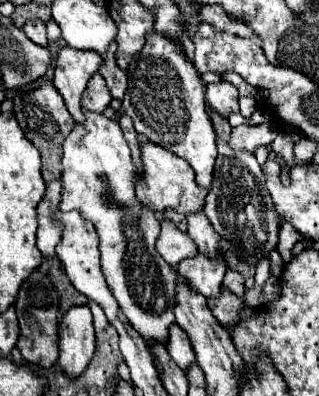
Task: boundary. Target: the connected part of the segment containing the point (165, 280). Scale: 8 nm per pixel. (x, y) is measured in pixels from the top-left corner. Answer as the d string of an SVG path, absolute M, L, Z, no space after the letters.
M85 112L85 122L75 122L73 130L63 142L63 172L61 172L61 202L59 210L79 210L85 220L89 220L99 234L99 252L101 252L101 272L107 280L107 286L115 300L119 302L123 314L131 326L147 342L165 342L169 336L169 326L173 324L173 306L175 306L175 280L177 272L155 252L155 240L159 236L159 220L153 210L137 202L135 198L135 176L137 168L131 162L131 150L123 138L123 132L117 120L109 120L103 114Z

